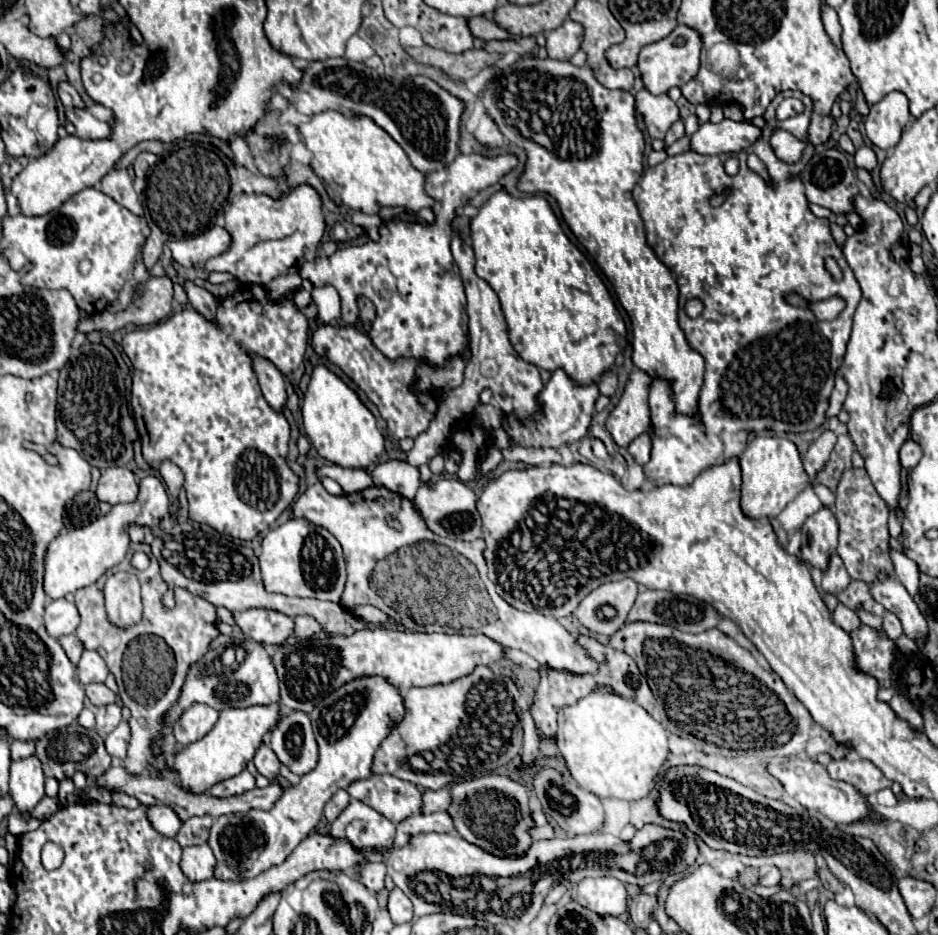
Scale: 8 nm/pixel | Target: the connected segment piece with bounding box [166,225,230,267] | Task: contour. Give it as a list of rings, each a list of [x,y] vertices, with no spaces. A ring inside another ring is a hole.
[[[210,227],[204,233],[198,233],[196,237],[180,239],[180,241],[170,241],[166,243],[168,249],[172,251],[172,259],[184,267],[192,265],[202,265],[210,257],[220,255],[226,251],[230,245],[230,235],[222,227]]]

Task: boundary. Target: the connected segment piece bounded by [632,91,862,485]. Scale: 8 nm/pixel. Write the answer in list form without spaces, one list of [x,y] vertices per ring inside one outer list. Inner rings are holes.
[[[800,91],[778,93],[768,105],[764,113],[766,125],[762,129],[760,139],[754,143],[754,153],[760,155],[762,161],[768,161],[768,175],[774,183],[772,187],[766,185],[766,181],[758,173],[748,169],[746,151],[738,151],[734,155],[722,153],[712,157],[686,151],[668,157],[656,167],[650,167],[632,191],[636,207],[646,227],[648,245],[654,249],[658,259],[672,271],[680,287],[680,311],[678,311],[680,327],[686,339],[690,341],[690,347],[694,347],[706,359],[706,375],[698,401],[700,423],[704,429],[696,429],[698,425],[696,417],[674,413],[672,393],[666,381],[656,379],[650,385],[652,457],[644,465],[644,473],[652,485],[666,485],[666,483],[690,485],[696,479],[696,475],[702,473],[706,467],[720,465],[730,457],[738,457],[746,447],[748,433],[764,429],[772,429],[776,433],[788,433],[788,431],[804,433],[818,429],[826,421],[824,413],[828,409],[828,397],[834,389],[834,373],[844,359],[846,343],[850,339],[852,329],[852,315],[860,303],[862,293],[854,273],[848,269],[848,263],[844,261],[842,249],[836,245],[830,233],[830,221],[818,219],[810,211],[802,181],[800,179],[790,181],[790,175],[798,175],[804,169],[804,165],[812,159],[814,147],[806,145],[800,161],[784,163],[774,155],[774,151],[768,145],[774,127],[782,127],[790,131],[794,137],[806,141],[810,113],[812,113],[812,101]],[[786,97],[800,99],[804,103],[804,111],[786,121],[778,121],[776,107]],[[728,157],[736,157],[740,161],[740,171],[734,177],[730,177],[724,171],[724,161]],[[726,187],[732,189],[726,203],[722,203],[720,207],[710,207],[710,197]],[[828,257],[832,257],[838,263],[842,273],[840,279],[834,279],[832,273],[824,267],[824,261]],[[788,291],[802,295],[806,301],[820,301],[832,295],[840,295],[846,299],[846,309],[834,321],[818,321],[812,315],[812,311],[790,307],[784,301],[784,295]],[[694,297],[698,297],[704,303],[704,311],[698,319],[690,319],[684,311],[686,301]]]

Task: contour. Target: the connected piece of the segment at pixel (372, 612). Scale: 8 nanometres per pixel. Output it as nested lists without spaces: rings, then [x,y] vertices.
[[[362,605],[362,607],[356,607],[352,609],[354,615],[358,615],[362,621],[366,623],[374,623],[374,625],[386,625],[388,623],[388,615],[372,605]]]

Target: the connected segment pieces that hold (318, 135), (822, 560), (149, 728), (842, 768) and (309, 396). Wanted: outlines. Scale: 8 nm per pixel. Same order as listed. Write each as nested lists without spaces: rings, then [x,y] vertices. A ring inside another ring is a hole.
[[[324,111],[320,115],[314,115],[310,123],[300,125],[300,133],[304,137],[306,147],[314,155],[312,169],[314,173],[324,179],[342,199],[342,203],[348,209],[362,211],[366,215],[376,215],[380,207],[402,207],[406,211],[418,213],[424,207],[432,207],[432,197],[424,191],[424,173],[412,167],[406,151],[384,131],[380,129],[372,119],[368,117],[344,117],[336,111]]]
[[[822,507],[802,525],[802,555],[800,559],[822,571],[838,545],[838,521],[832,509]]]
[[[130,543],[128,555],[124,557],[122,563],[118,563],[112,571],[108,571],[104,577],[100,577],[94,585],[78,589],[74,593],[76,607],[78,607],[80,619],[82,619],[76,635],[84,643],[86,649],[98,651],[102,655],[102,659],[110,667],[110,671],[116,675],[122,703],[132,711],[132,717],[130,717],[132,739],[130,739],[128,755],[124,759],[124,767],[134,775],[148,775],[148,773],[154,773],[156,769],[164,767],[164,757],[154,757],[150,751],[150,743],[160,731],[160,717],[176,701],[178,691],[184,685],[188,667],[192,663],[196,663],[198,657],[208,653],[210,643],[220,635],[216,607],[210,601],[204,601],[202,597],[190,593],[188,589],[176,587],[174,589],[176,607],[172,611],[166,611],[166,609],[162,609],[162,603],[160,603],[162,591],[166,591],[166,589],[168,589],[168,585],[160,577],[160,565],[158,565],[156,557],[152,555],[150,545]],[[134,551],[144,551],[150,557],[148,569],[138,571],[130,565],[130,557]],[[118,569],[134,573],[142,587],[144,615],[142,615],[140,623],[136,623],[134,627],[128,627],[128,629],[120,629],[120,627],[112,625],[108,621],[106,609],[104,609],[104,581],[112,573],[118,573]]]
[[[848,757],[842,761],[830,761],[828,773],[836,781],[850,783],[856,791],[860,791],[864,797],[878,793],[880,789],[892,787],[892,781],[884,777],[884,773],[866,759],[860,757]]]
[[[324,365],[314,367],[308,391],[302,401],[304,429],[318,455],[344,469],[366,469],[380,461],[384,453],[384,437],[374,415],[364,407],[358,395]]]

